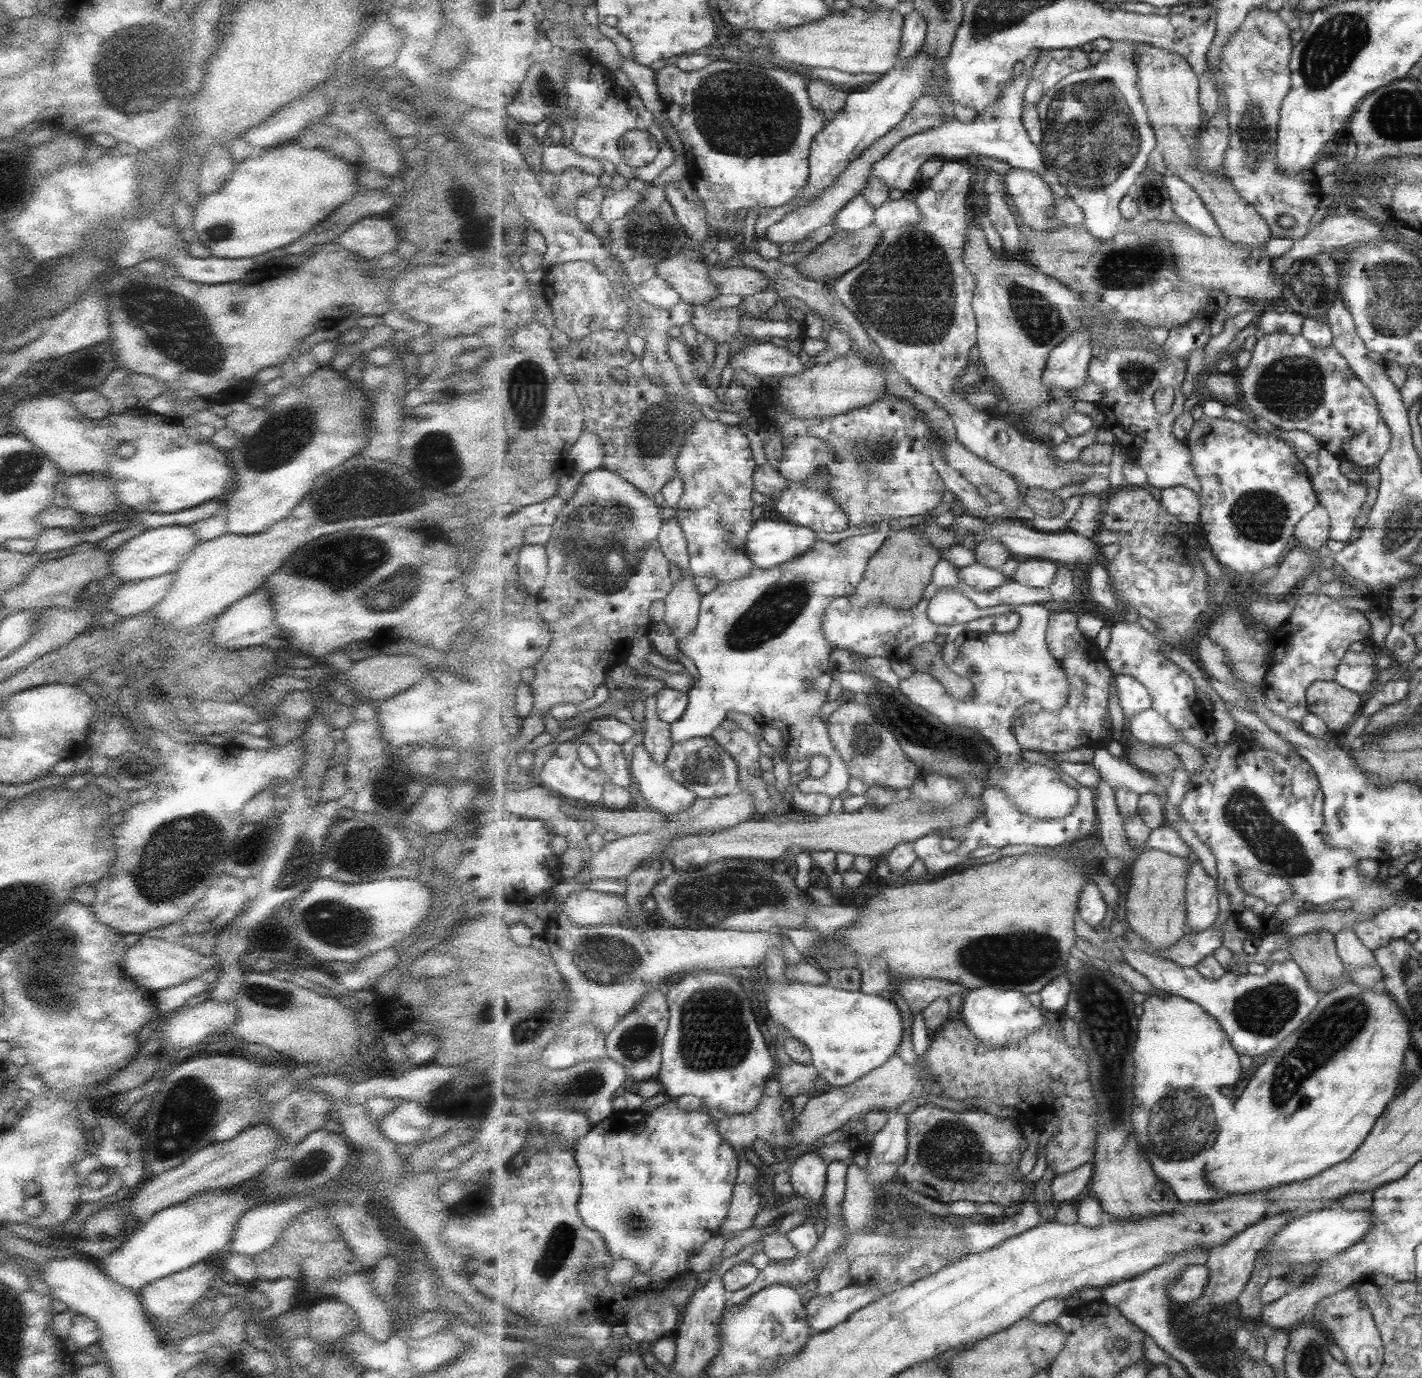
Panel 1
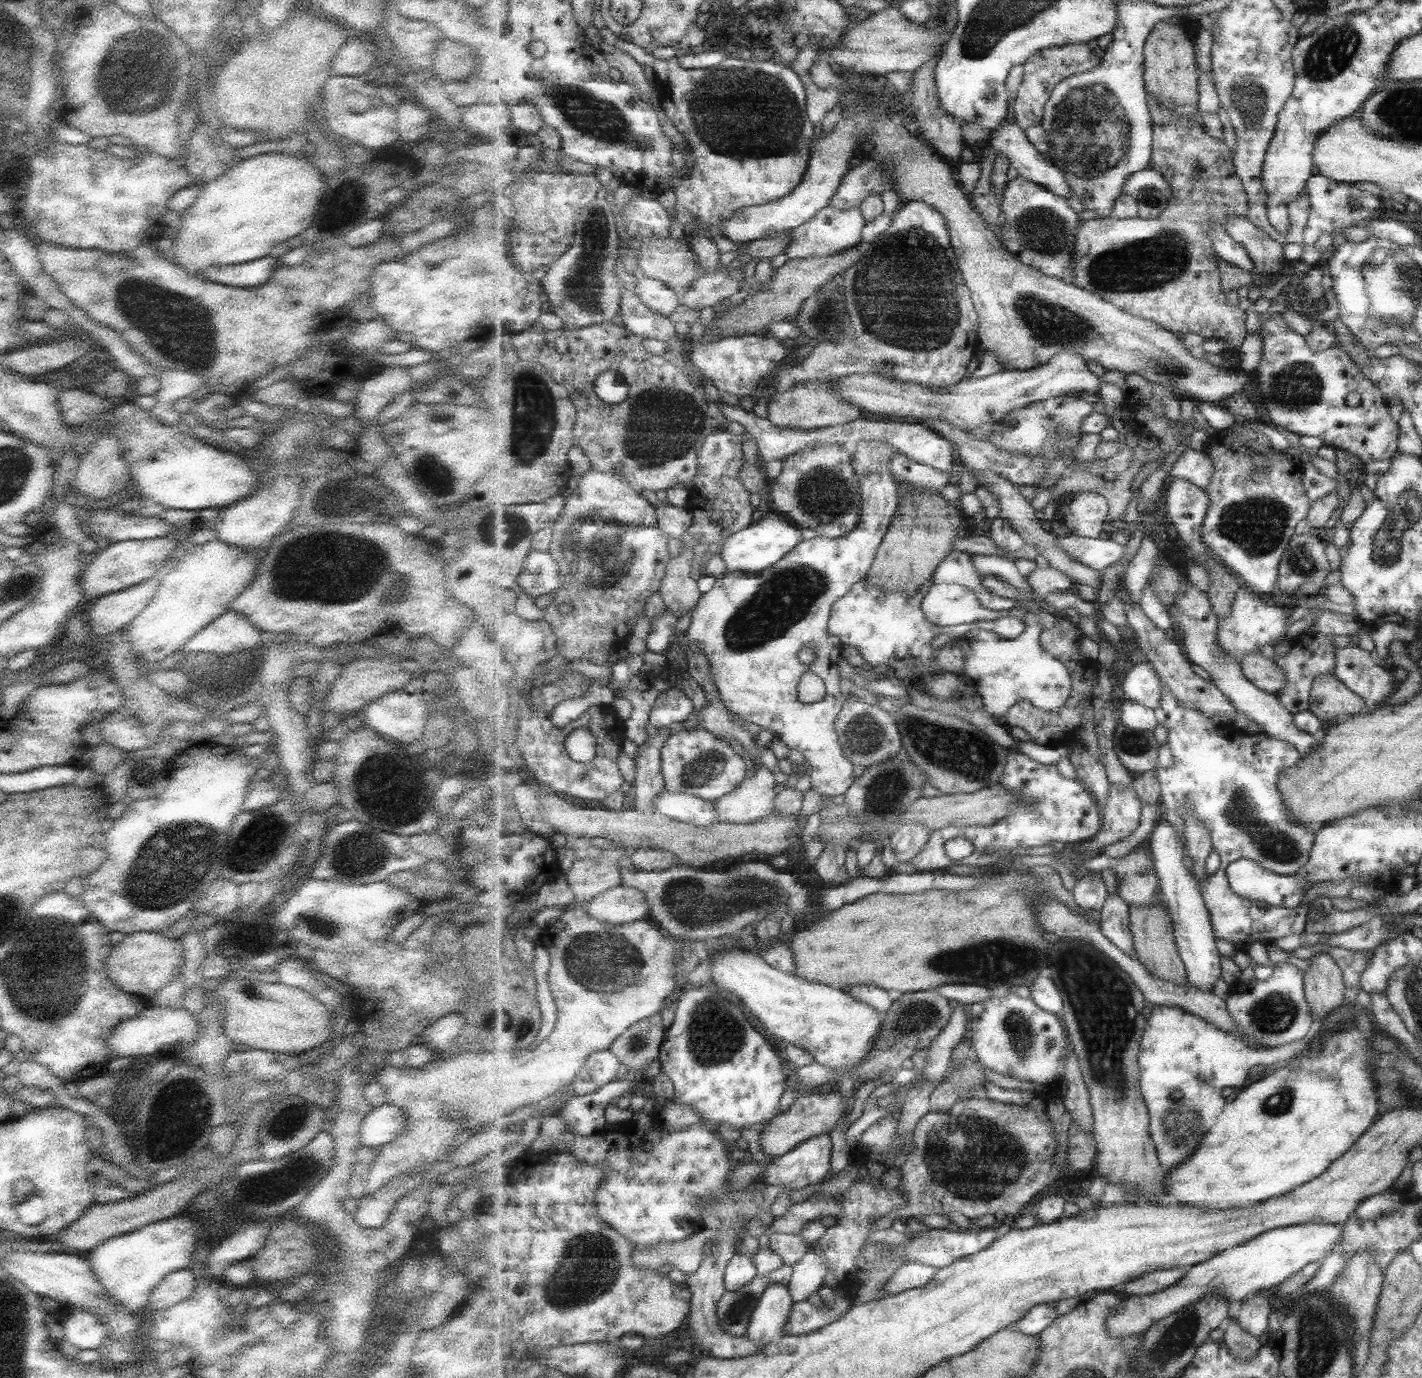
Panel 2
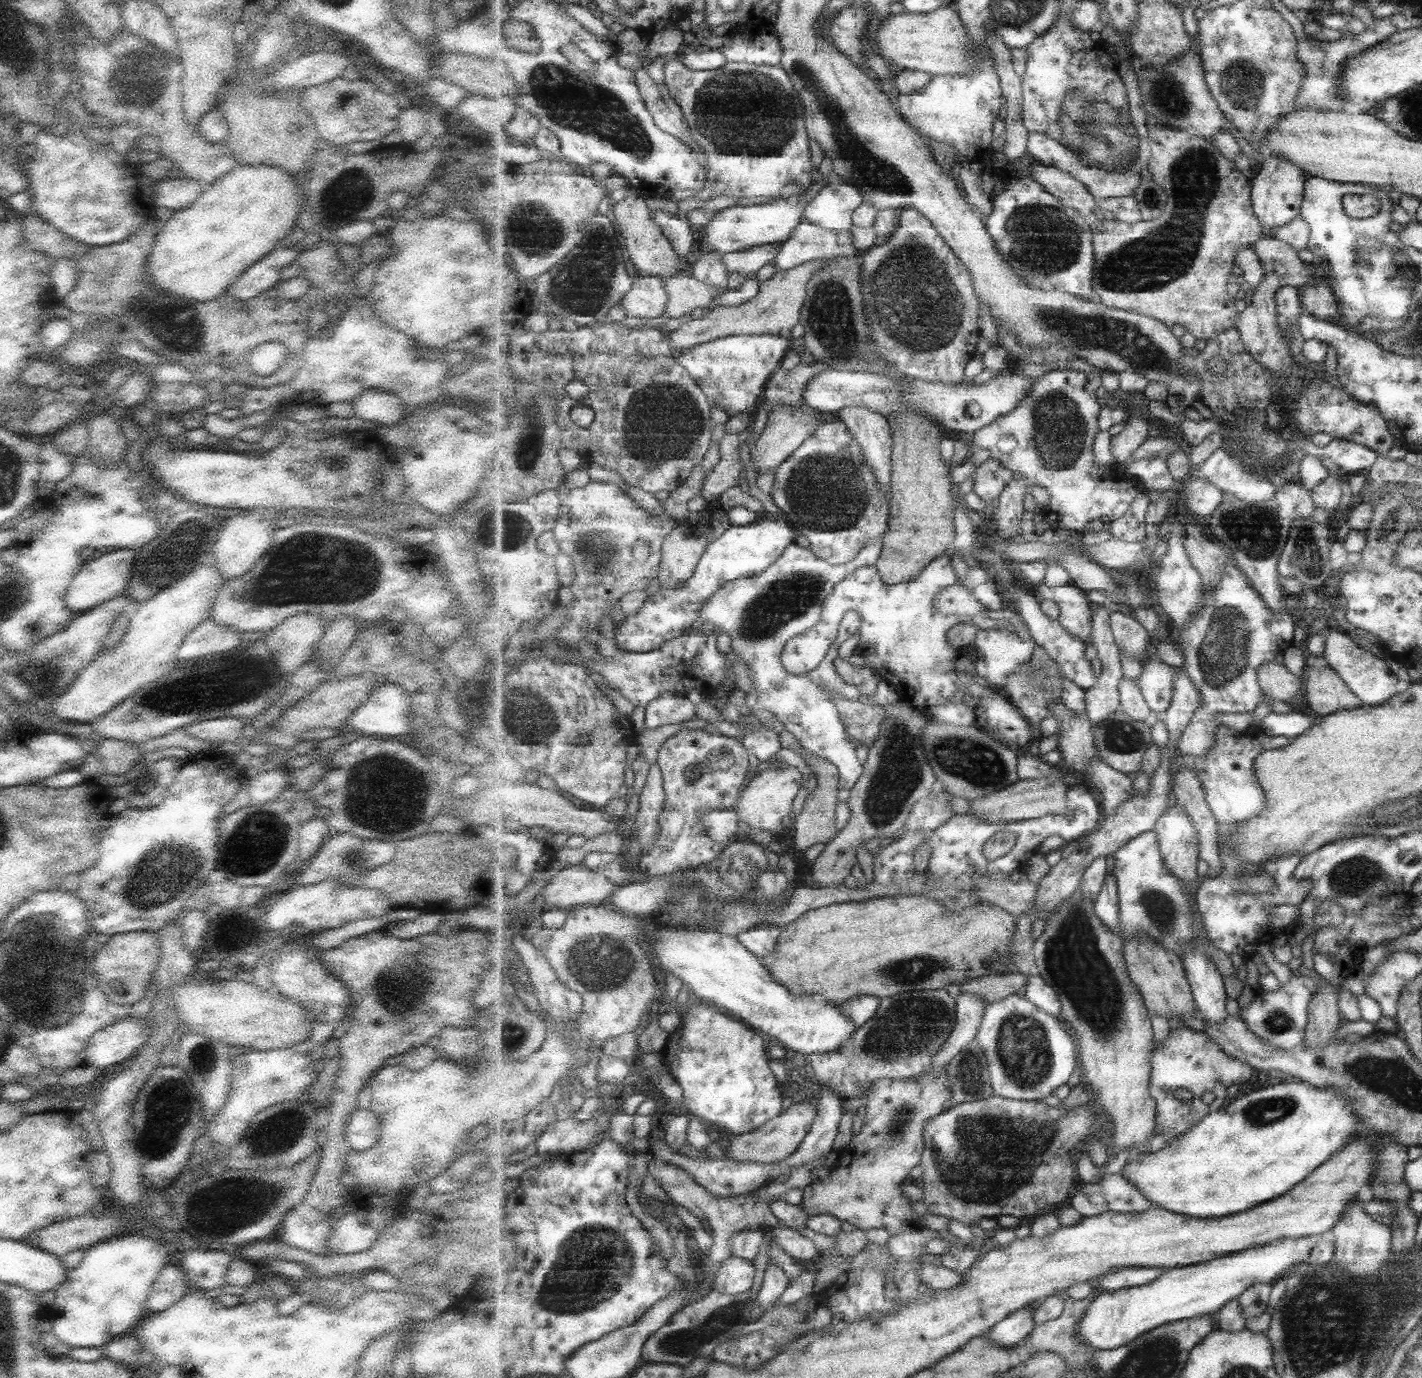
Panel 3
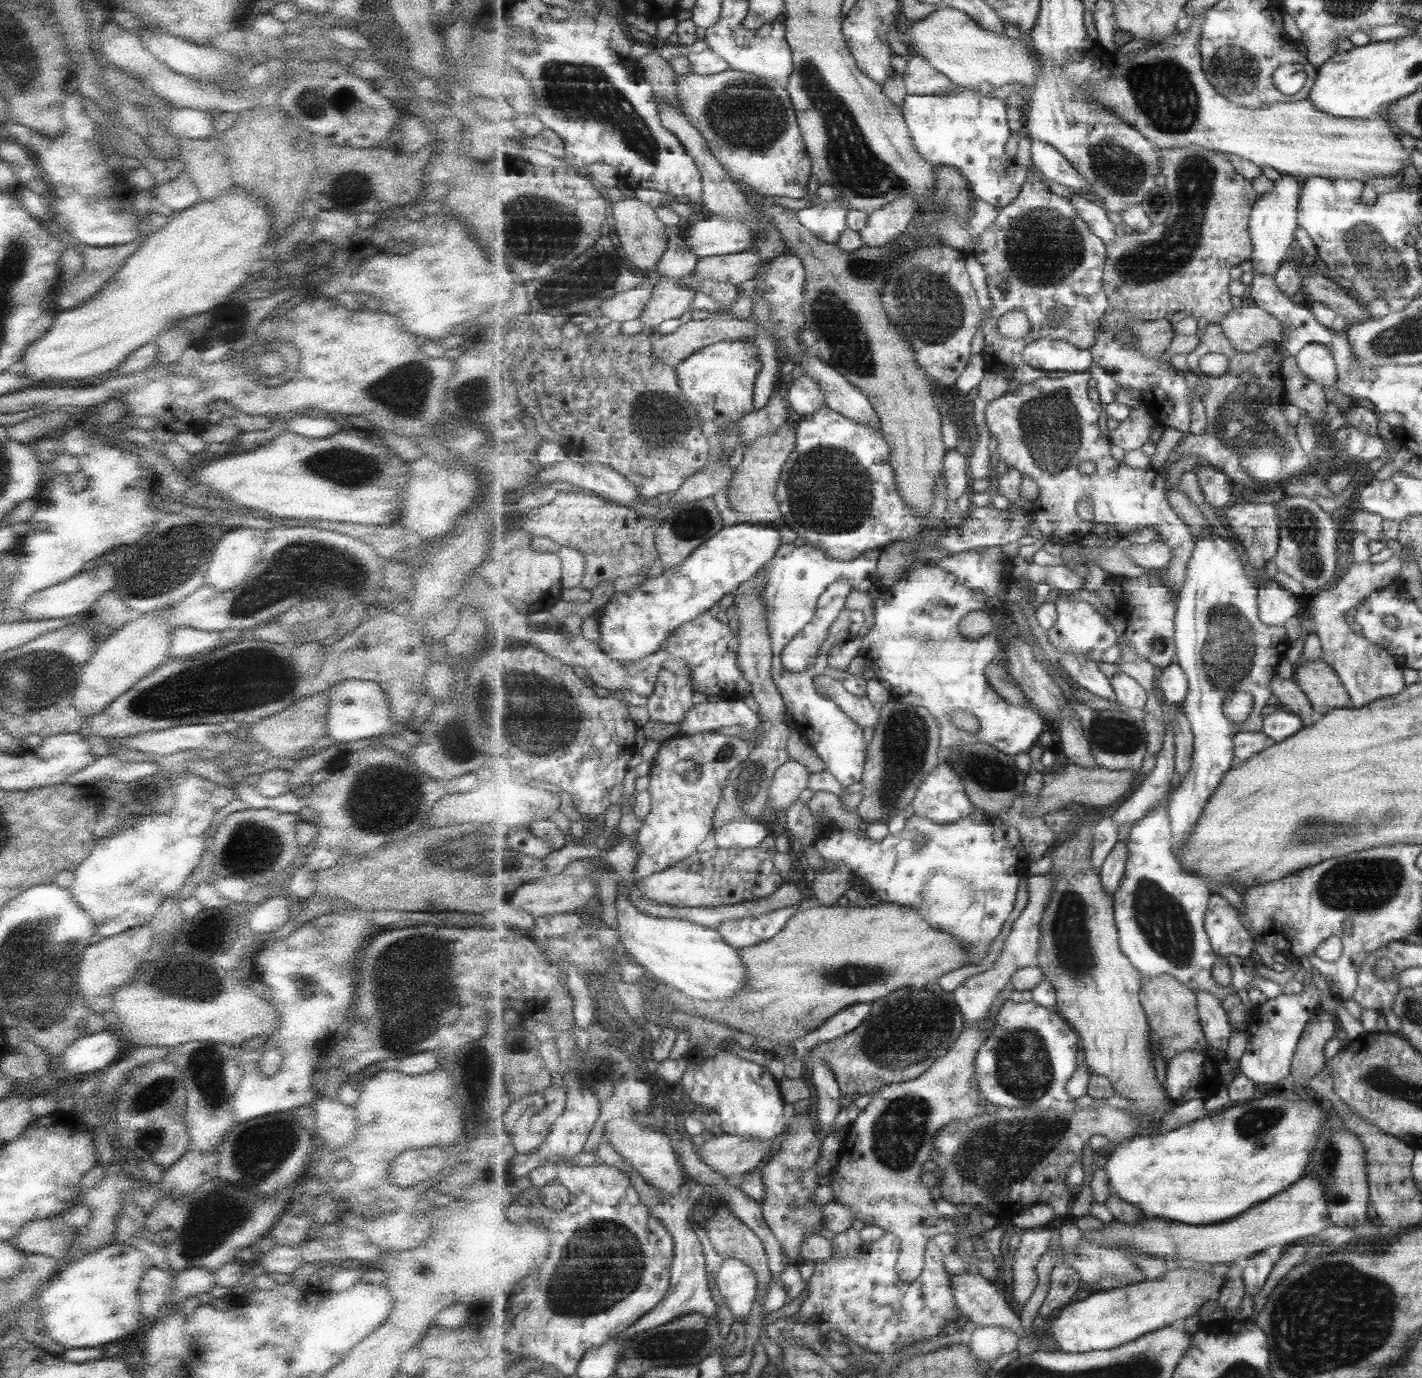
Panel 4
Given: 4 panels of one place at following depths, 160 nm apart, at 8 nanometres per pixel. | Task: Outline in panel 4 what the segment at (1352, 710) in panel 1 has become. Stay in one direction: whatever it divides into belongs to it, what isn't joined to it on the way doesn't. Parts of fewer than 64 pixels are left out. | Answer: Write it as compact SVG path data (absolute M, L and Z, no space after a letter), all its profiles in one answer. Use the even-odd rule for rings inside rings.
M1322 659L1304 661L1294 668L1293 677L1320 717L1331 709L1352 707L1350 694L1330 663Z

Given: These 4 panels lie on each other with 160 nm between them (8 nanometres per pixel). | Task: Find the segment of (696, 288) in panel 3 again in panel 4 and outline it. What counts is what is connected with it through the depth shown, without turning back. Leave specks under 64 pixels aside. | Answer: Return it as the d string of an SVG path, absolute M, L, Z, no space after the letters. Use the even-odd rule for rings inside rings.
M660 278L654 285L651 300L638 318L643 324L643 331L658 327L666 320L681 318L692 308L696 293L679 281Z

